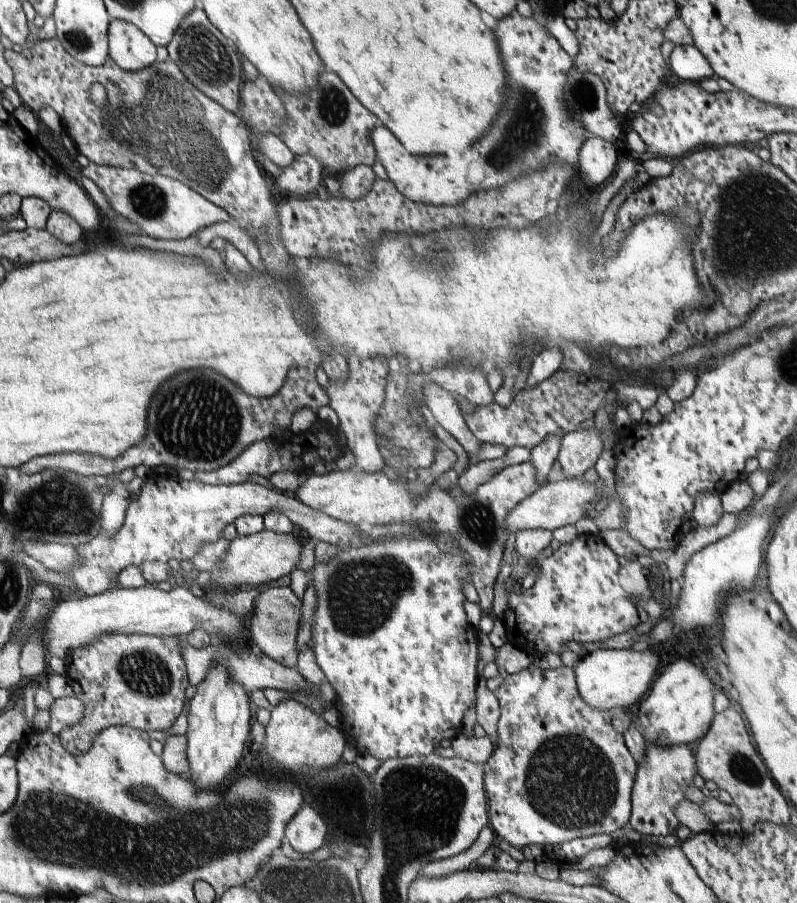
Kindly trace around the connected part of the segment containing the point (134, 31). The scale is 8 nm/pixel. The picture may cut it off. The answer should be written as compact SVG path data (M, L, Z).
M113 19L110 37L112 59L120 68L135 73L156 62L157 46L135 24Z

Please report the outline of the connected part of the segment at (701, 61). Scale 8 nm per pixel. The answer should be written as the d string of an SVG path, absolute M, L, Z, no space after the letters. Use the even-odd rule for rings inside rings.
M676 45L668 62L671 74L685 81L700 83L704 79L716 78L708 59L694 45Z

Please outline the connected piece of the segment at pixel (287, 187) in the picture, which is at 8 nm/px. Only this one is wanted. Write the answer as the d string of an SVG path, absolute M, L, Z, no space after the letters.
M295 155L290 166L284 168L282 175L275 178L276 184L284 192L292 192L298 196L310 196L314 186L324 175L323 166L310 155Z

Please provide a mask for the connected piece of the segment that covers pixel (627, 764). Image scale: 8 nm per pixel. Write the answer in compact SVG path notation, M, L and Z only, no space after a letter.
M533 664L530 667L522 670L522 672L509 675L495 691L498 694L502 714L497 727L495 750L492 756L483 764L483 769L486 773L487 796L491 801L491 819L488 826L493 828L497 837L503 838L508 844L520 850L523 846L528 846L528 844L555 847L577 838L616 832L616 830L628 823L631 817L631 792L635 779L635 770L637 769L635 758L628 750L623 735L616 732L616 729L612 726L610 713L606 709L592 708L580 696L573 667L563 665L559 668L546 670L534 668Z

